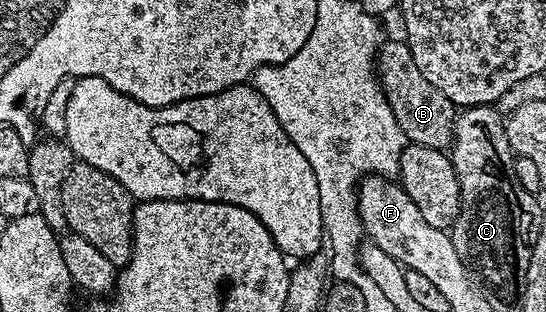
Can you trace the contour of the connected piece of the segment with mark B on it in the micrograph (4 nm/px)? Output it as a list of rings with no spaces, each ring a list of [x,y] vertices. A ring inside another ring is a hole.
[[[388,39],[386,43],[387,45],[377,52],[377,80],[383,89],[383,97],[393,110],[393,118],[397,118],[397,126],[401,126],[401,130],[412,144],[446,149],[453,135],[451,101],[418,70],[408,43],[393,39]]]

